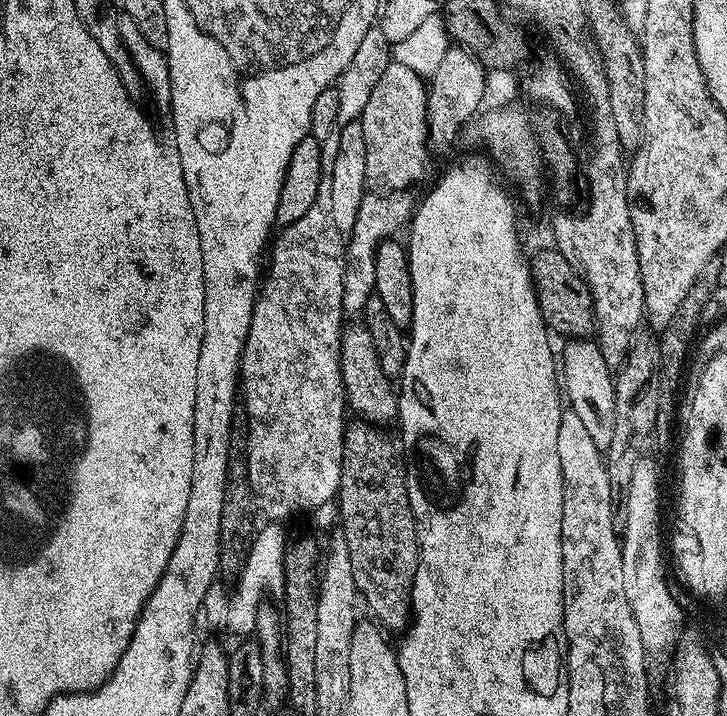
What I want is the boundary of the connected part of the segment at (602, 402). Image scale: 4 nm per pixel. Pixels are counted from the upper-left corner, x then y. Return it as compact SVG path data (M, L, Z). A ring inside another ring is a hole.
M572 338L567 341L562 356L562 388L566 393L567 407L578 414L578 419L590 433L594 446L607 453L610 441L614 439L614 398L616 385L613 369L608 367L606 358L602 358L599 343L592 338Z

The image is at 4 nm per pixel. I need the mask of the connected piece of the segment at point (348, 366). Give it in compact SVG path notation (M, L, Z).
M356 322L343 329L340 337L340 373L344 383L344 394L349 409L356 411L361 420L367 420L377 426L388 426L397 419L397 389L393 381L382 370L378 362L378 350L374 350L374 342L370 338L370 330L362 322Z

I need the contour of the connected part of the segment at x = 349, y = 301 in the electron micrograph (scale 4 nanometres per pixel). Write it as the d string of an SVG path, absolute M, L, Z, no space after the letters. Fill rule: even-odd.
M407 191L389 192L377 198L365 195L364 201L358 206L358 216L354 218L354 226L346 236L346 263L342 278L342 308L345 313L363 313L368 299L375 293L374 286L374 254L376 247L383 240L395 237L400 227L411 221L414 211L414 200L408 197ZM380 199L380 200L375 200ZM404 224L404 225L403 225Z

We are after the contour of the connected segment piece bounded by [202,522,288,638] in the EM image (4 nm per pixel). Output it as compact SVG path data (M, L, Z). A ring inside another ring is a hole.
M278 522L265 523L265 527L262 527L255 533L248 551L248 556L245 560L245 564L242 568L237 582L236 588L231 592L228 598L224 597L223 590L220 588L219 583L212 584L210 590L207 591L206 598L204 599L204 607L202 614L204 618L216 628L228 632L230 634L238 635L238 638L242 638L251 635L257 624L258 610L264 606L266 594L272 592L279 593L284 587L284 562L287 554L288 537L286 538L286 532L283 529L284 526Z

